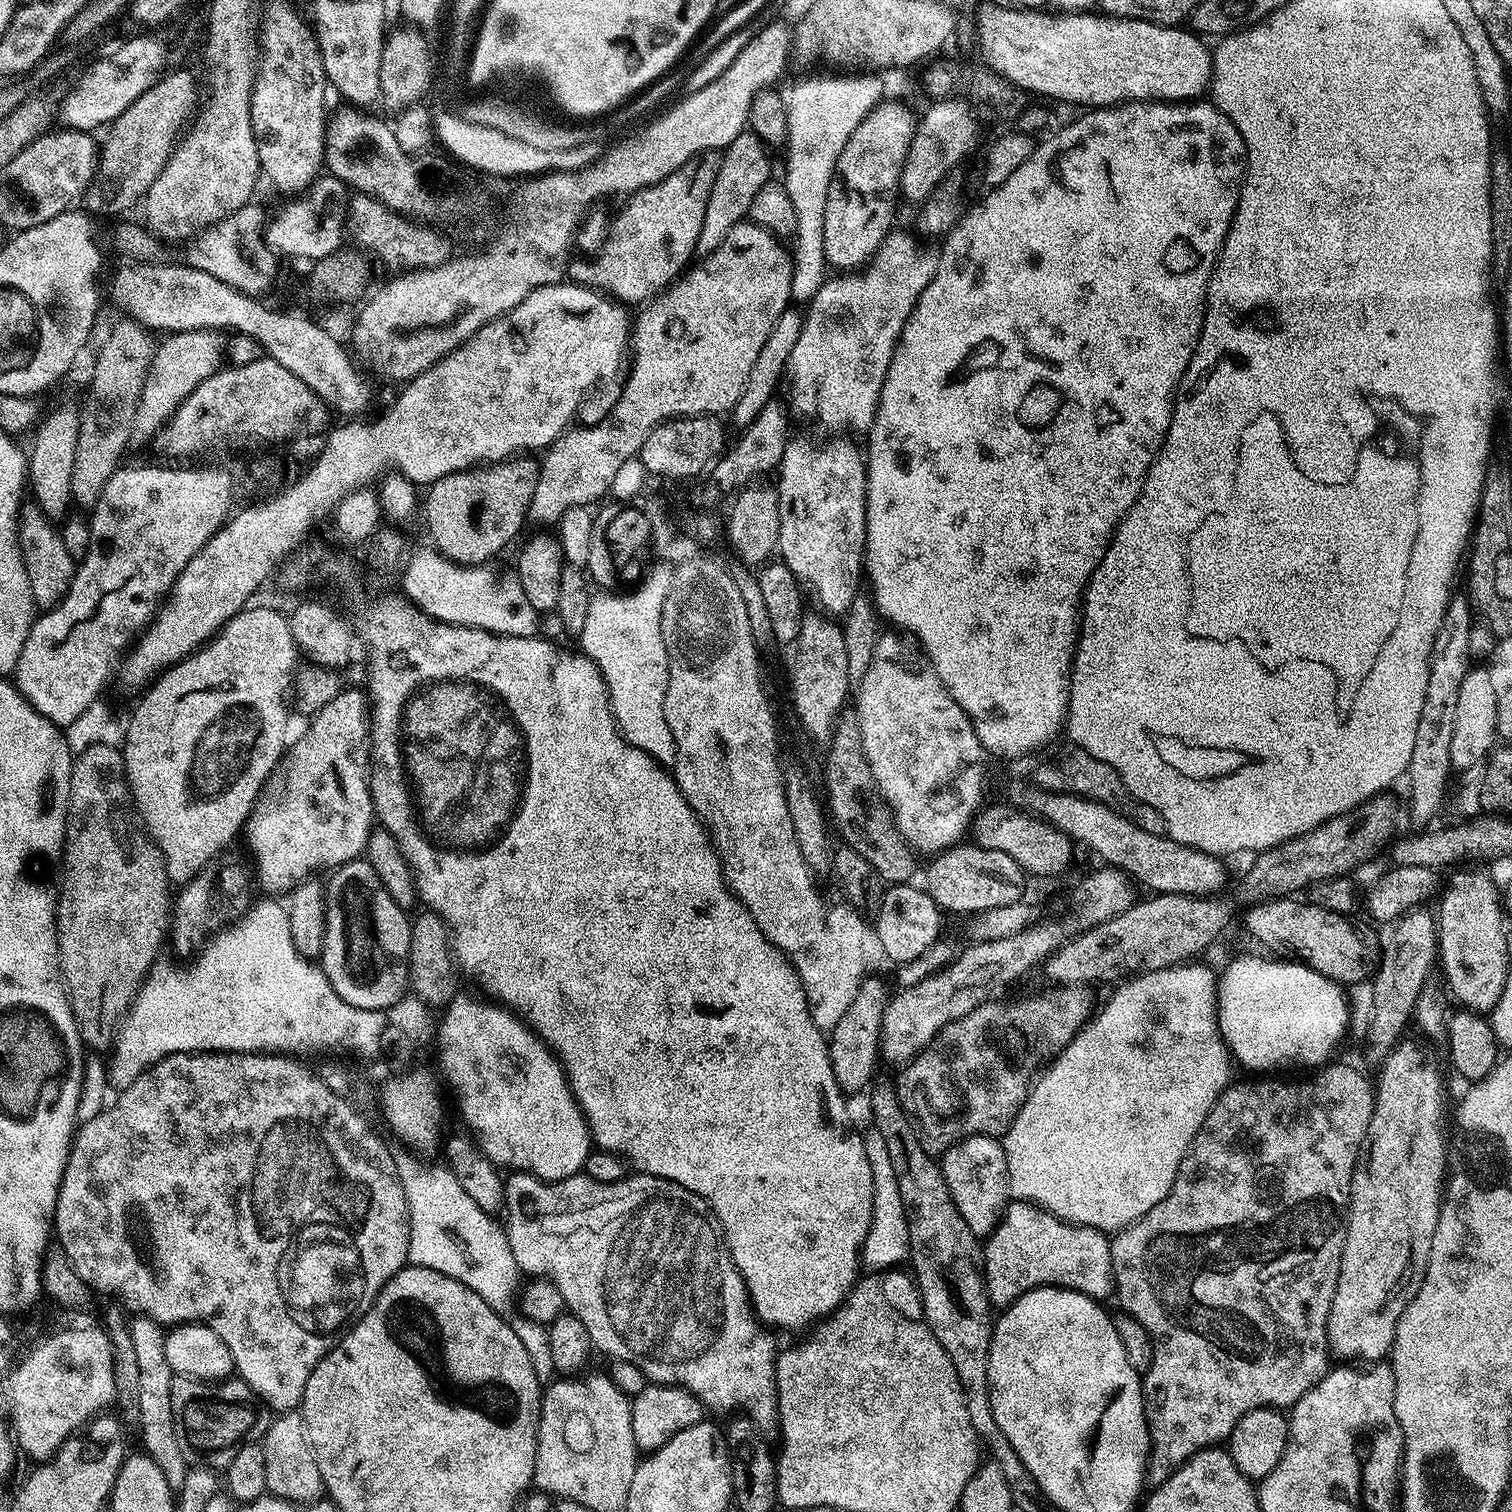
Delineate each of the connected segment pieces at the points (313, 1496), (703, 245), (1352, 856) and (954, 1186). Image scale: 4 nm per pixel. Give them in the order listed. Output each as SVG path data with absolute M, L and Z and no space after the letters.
M293 1410L277 1415L276 1421L264 1432L262 1447L266 1454L266 1486L277 1500L289 1500L291 1504L314 1504L325 1499L326 1493L318 1462L306 1438L304 1419Z
M749 130L740 132L733 142L723 149L718 166L718 178L714 178L710 198L706 202L706 218L702 222L702 234L696 243L697 253L713 252L724 241L729 229L747 217L754 194L769 183L770 160L767 151L769 149L765 142Z
M1392 794L1369 796L1365 804L1351 812L1343 812L1306 834L1259 853L1244 876L1245 890L1252 896L1261 892L1264 898L1288 898L1299 888L1307 889L1322 880L1352 874L1355 868L1374 859L1387 846L1396 828L1396 800L1388 795Z
M967 1136L944 1151L939 1165L944 1172L950 1198L954 1198L958 1214L966 1218L966 1226L970 1226L978 1237L991 1236L1010 1203L1008 1163L1003 1143L994 1136Z

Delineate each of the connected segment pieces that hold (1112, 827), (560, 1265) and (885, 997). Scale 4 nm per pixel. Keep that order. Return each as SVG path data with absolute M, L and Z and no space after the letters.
M1052 794L1048 799L1048 814L1046 820L1058 830L1065 832L1074 842L1079 845L1086 844L1092 851L1101 856L1105 865L1120 868L1128 873L1137 885L1145 884L1156 894L1165 896L1203 896L1211 897L1228 880L1228 872L1224 869L1224 864L1219 855L1210 852L1200 852L1196 848L1188 848L1184 844L1179 844L1177 840L1168 839L1167 835L1155 836L1146 830L1142 830L1126 816L1119 816L1119 811L1107 804L1099 804L1091 798L1081 796L1069 796L1067 794Z
M512 1172L504 1182L506 1217L508 1216L506 1231L510 1250L518 1262L521 1273L528 1275L529 1272L529 1277L532 1278L547 1278L551 1284L558 1286L564 1299L565 1309L576 1316L578 1322L582 1322L582 1326L586 1326L586 1334L590 1334L593 1349L597 1353L605 1352L612 1360L634 1362L634 1366L638 1366L638 1370L642 1370L644 1377L653 1384L670 1384L694 1393L709 1413L746 1414L747 1419L761 1433L775 1433L780 1419L780 1411L776 1405L778 1347L776 1348L775 1338L767 1332L769 1329L762 1323L756 1309L752 1307L748 1285L745 1284L743 1274L732 1261L732 1249L728 1246L724 1227L720 1225L719 1218L713 1214L711 1206L702 1196L686 1190L678 1182L661 1176L632 1175L613 1184L603 1184L594 1182L583 1174L567 1176L564 1180L545 1182L536 1179L535 1176L529 1176L527 1172Z
M872 974L865 975L854 1002L850 1004L850 1010L846 1010L830 1030L828 1057L834 1070L834 1078L840 1091L845 1094L863 1093L874 1079L872 1066L878 1058L880 1048L880 1023L884 1017L884 1005L889 999L890 992L884 989L883 982Z

